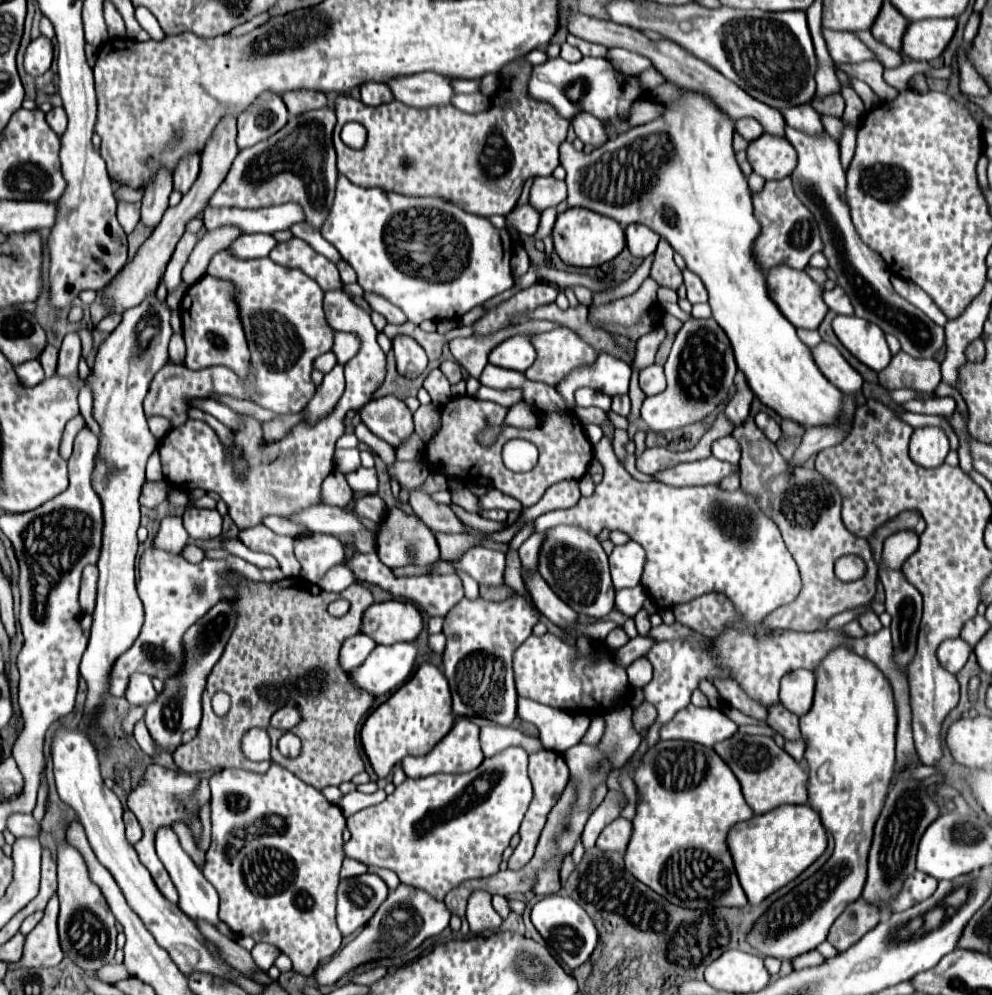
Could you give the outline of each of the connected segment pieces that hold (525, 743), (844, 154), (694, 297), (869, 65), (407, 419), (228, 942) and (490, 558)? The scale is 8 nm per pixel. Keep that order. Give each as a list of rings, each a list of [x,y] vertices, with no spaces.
[[[501,725],[481,727],[479,741],[481,741],[481,749],[485,757],[493,757],[495,753],[499,753],[501,749],[507,749],[509,745],[521,745],[527,753],[537,753],[543,747],[539,739],[527,737],[517,729],[501,727]]]
[[[845,125],[845,131],[843,131],[843,139],[841,139],[841,165],[847,169],[851,159],[853,159],[853,153],[855,153],[855,129],[847,127]]]
[[[689,269],[683,271],[683,277],[685,277],[685,287],[687,287],[687,299],[691,303],[707,303],[707,289],[699,281],[699,277]]]
[[[869,59],[869,61],[863,61],[863,63],[853,63],[853,65],[847,65],[847,63],[839,63],[835,65],[835,69],[843,71],[847,77],[855,77],[859,81],[865,81],[881,101],[893,101],[897,97],[897,89],[889,87],[885,81],[883,81],[883,65],[877,61],[877,59]]]
[[[393,395],[371,399],[361,407],[359,413],[367,429],[387,441],[391,447],[397,447],[413,433],[413,413],[401,399]]]
[[[197,921],[197,927],[201,929],[201,933],[203,933],[209,941],[213,941],[213,943],[221,949],[221,955],[225,957],[225,961],[227,961],[233,969],[237,969],[237,971],[239,971],[241,975],[245,975],[247,979],[253,979],[253,973],[255,973],[259,967],[255,965],[255,961],[251,959],[251,953],[249,953],[247,949],[243,949],[235,939],[221,935],[221,933],[219,933],[215,927],[211,927],[209,923]]]
[[[475,547],[459,563],[453,563],[453,567],[469,573],[481,585],[503,585],[505,555],[497,549]]]

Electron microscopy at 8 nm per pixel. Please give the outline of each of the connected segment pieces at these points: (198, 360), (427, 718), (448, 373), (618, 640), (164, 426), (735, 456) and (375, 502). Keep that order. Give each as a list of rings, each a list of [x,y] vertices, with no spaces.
[[[205,275],[201,281],[187,289],[181,301],[181,319],[183,339],[187,345],[185,365],[189,369],[197,371],[213,365],[225,365],[233,369],[237,375],[245,377],[249,367],[249,347],[239,323],[237,303],[233,299],[233,285]]]
[[[423,663],[405,685],[401,685],[385,703],[371,711],[361,727],[361,745],[373,771],[379,779],[383,779],[403,757],[427,755],[437,741],[449,733],[453,721],[451,693],[445,675],[435,665]]]
[[[443,361],[439,369],[445,373],[445,377],[449,379],[451,385],[455,385],[455,383],[459,383],[459,381],[463,379],[463,377],[461,377],[461,367],[459,367],[455,361]]]
[[[617,627],[617,629],[613,629],[613,631],[607,635],[605,641],[607,641],[609,647],[619,649],[619,647],[623,647],[623,645],[629,641],[629,637],[627,637],[627,633],[623,631],[623,627]]]
[[[155,415],[155,417],[147,417],[147,423],[149,423],[151,433],[153,433],[157,439],[163,439],[163,437],[165,437],[165,433],[171,429],[169,421],[165,421],[165,419],[163,419],[163,417],[159,417],[159,415]]]
[[[727,435],[725,439],[713,441],[711,453],[713,453],[713,457],[717,457],[721,461],[727,461],[731,465],[737,465],[739,459],[741,459],[741,447],[737,445],[737,441],[731,435]]]
[[[367,495],[367,497],[359,499],[357,507],[355,507],[357,515],[367,517],[367,519],[371,519],[375,523],[379,523],[385,517],[385,511],[387,511],[385,501],[381,497],[377,497],[377,495]]]

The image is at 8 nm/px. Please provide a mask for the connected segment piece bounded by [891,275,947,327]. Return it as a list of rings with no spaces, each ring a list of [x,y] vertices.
[[[891,277],[891,283],[895,285],[895,291],[903,297],[903,299],[907,299],[909,303],[913,303],[915,307],[919,307],[931,321],[935,321],[937,325],[945,325],[947,323],[947,317],[941,313],[941,309],[937,309],[937,305],[933,305],[933,301],[931,301],[931,297],[929,295],[925,295],[917,285],[913,285],[913,281],[909,281],[909,279],[901,279],[901,277]]]

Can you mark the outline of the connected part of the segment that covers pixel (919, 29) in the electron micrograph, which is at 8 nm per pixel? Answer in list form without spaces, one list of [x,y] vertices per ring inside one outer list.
[[[955,19],[913,21],[905,29],[901,51],[913,61],[931,61],[943,53],[955,33]]]

